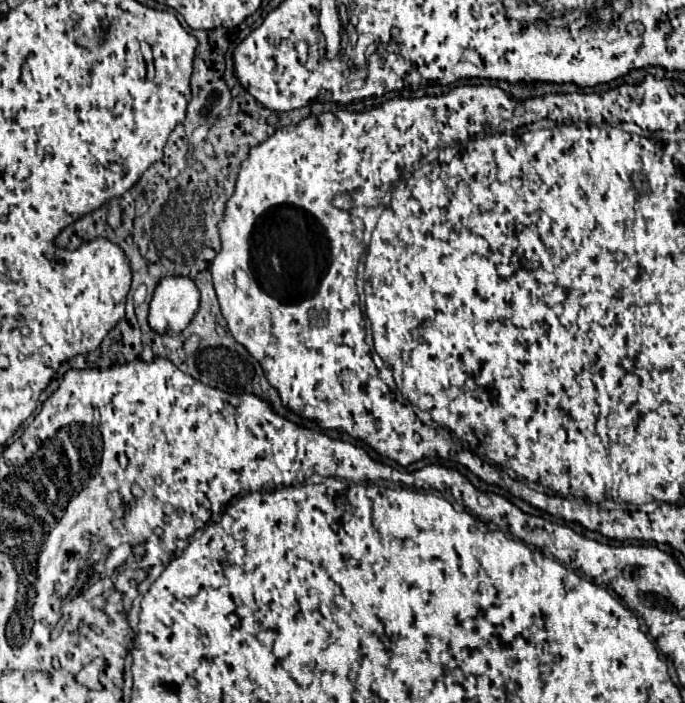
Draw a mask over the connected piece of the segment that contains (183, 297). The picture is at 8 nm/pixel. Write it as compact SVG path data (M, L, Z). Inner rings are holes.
M166 277L158 283L150 301L148 325L158 335L184 331L198 311L200 293L188 277Z

